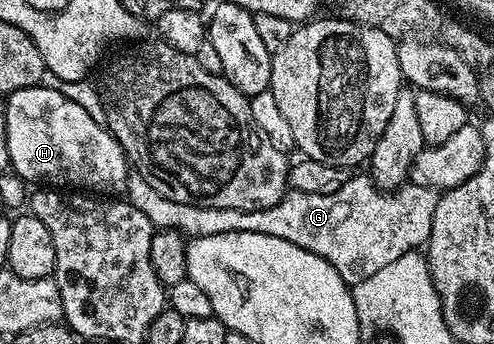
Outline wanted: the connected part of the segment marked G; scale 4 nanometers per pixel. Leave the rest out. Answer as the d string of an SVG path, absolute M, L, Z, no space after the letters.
M137 175L131 176L127 181L124 193L130 204L136 207L136 211L144 211L144 215L148 215L155 230L175 229L177 233L190 239L204 235L239 233L240 231L276 235L276 239L288 239L288 243L296 243L296 247L300 247L304 251L312 251L316 255L328 259L328 263L332 263L332 267L336 267L336 271L340 271L340 279L344 279L351 287L368 279L368 275L376 275L376 271L388 267L388 263L400 259L400 255L408 255L421 250L429 242L432 231L432 215L436 215L436 203L440 196L437 189L420 187L413 183L399 185L393 191L383 191L375 185L369 175L362 175L362 177L351 175L348 183L344 183L344 187L340 187L340 191L331 193L312 195L311 193L290 191L280 203L276 203L276 207L268 207L260 211L236 211L220 207L196 207L195 205L176 203L172 199L164 199L164 195L160 195L160 191L155 191L149 183L144 183L144 179Z

